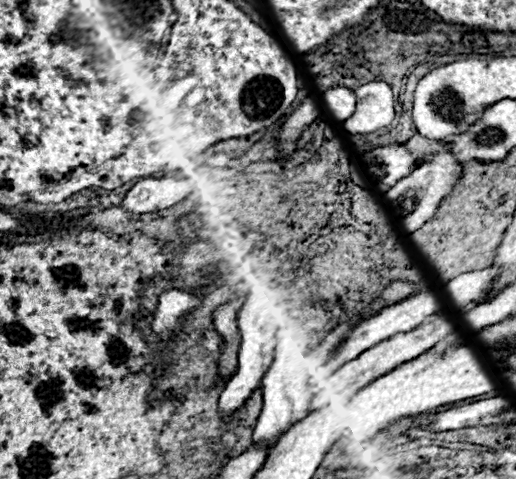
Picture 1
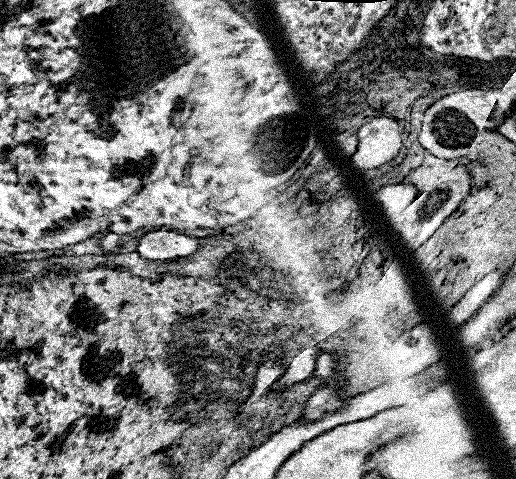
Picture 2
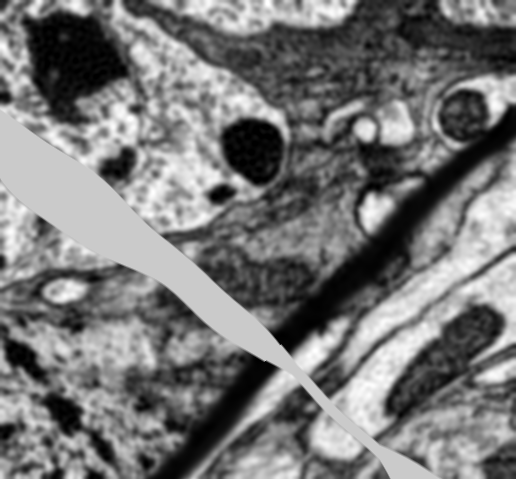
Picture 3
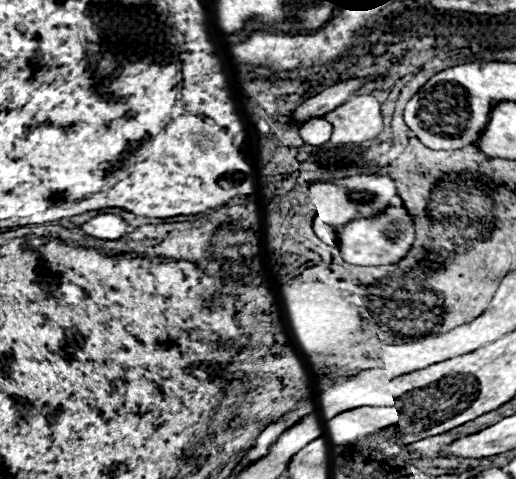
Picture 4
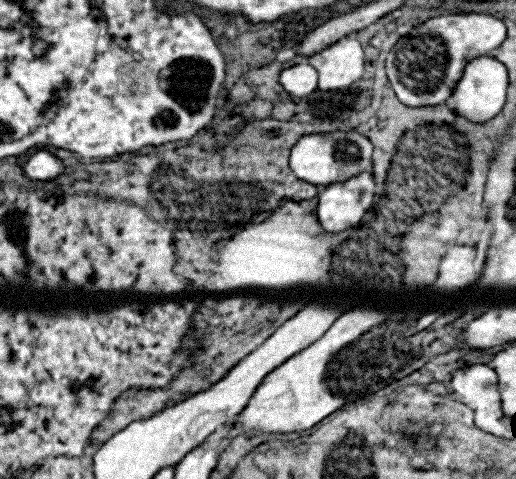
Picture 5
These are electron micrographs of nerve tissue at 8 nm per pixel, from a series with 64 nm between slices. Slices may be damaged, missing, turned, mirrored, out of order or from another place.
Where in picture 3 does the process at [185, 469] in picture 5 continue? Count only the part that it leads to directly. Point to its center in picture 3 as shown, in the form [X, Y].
[273, 465]

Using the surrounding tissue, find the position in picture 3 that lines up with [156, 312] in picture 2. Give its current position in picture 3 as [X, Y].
[95, 364]

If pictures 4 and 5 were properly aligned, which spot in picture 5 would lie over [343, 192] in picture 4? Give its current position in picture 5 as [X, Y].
[330, 145]

